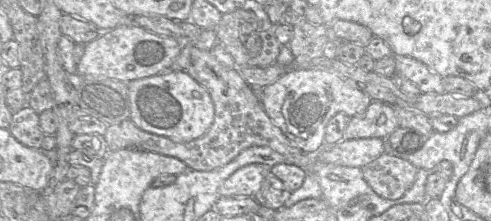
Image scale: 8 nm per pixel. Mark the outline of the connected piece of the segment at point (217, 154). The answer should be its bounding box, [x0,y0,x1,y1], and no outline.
[104,49,303,171]

